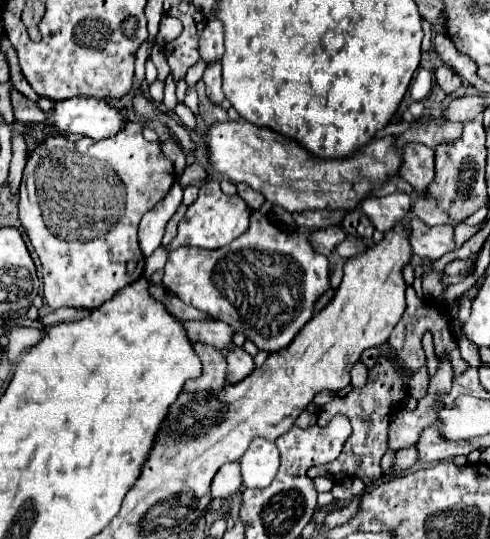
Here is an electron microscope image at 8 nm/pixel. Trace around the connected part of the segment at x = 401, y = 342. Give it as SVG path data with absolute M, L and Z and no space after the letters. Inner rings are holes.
M408 287L408 289L406 289L406 311L404 311L402 319L398 321L398 325L394 327L388 343L390 343L390 347L392 347L394 353L396 353L394 359L408 369L408 375L410 375L410 377L412 377L412 373L414 373L418 367L422 367L422 365L426 363L422 345L420 345L420 339L422 339L422 333L424 333L424 331L430 331L430 333L432 333L432 337L434 337L434 341L436 341L436 357L438 357L438 359L442 359L442 353L444 353L444 351L450 353L452 367L454 367L454 373L456 373L456 375L458 375L458 373L464 373L464 371L468 369L468 365L464 363L464 359L462 359L460 353L458 353L458 345L456 345L452 333L450 333L450 321L448 321L442 313L444 313L444 307L442 307L440 303L434 303L434 301L432 301L432 305L430 305L430 303L422 301L422 299L414 293L414 287Z

